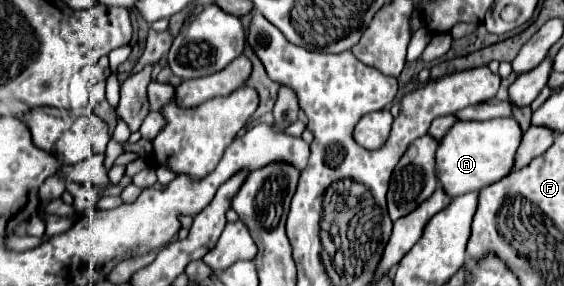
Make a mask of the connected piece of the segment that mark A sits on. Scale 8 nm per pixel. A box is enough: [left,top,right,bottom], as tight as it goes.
[436,118,522,196]

